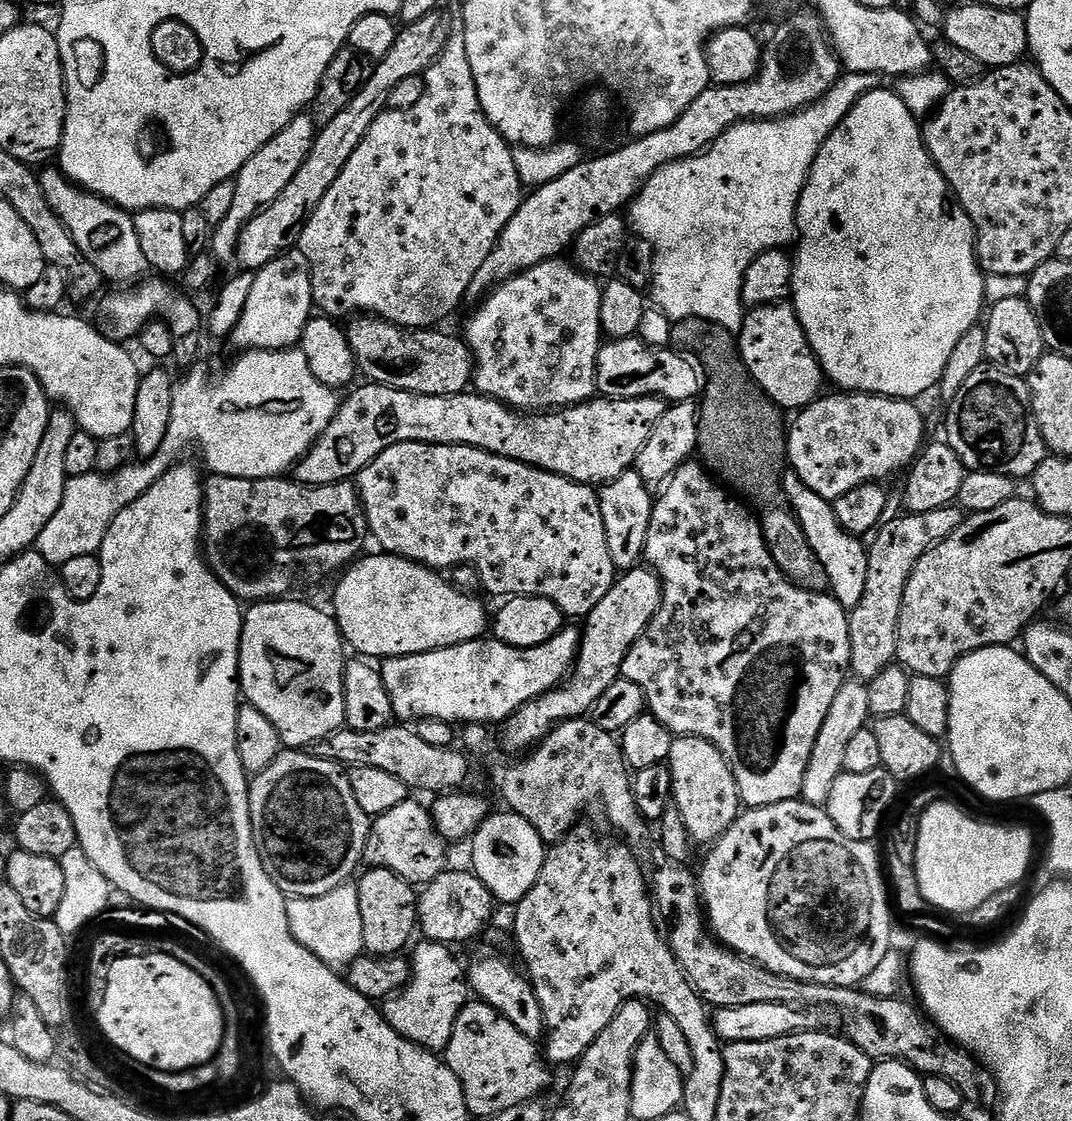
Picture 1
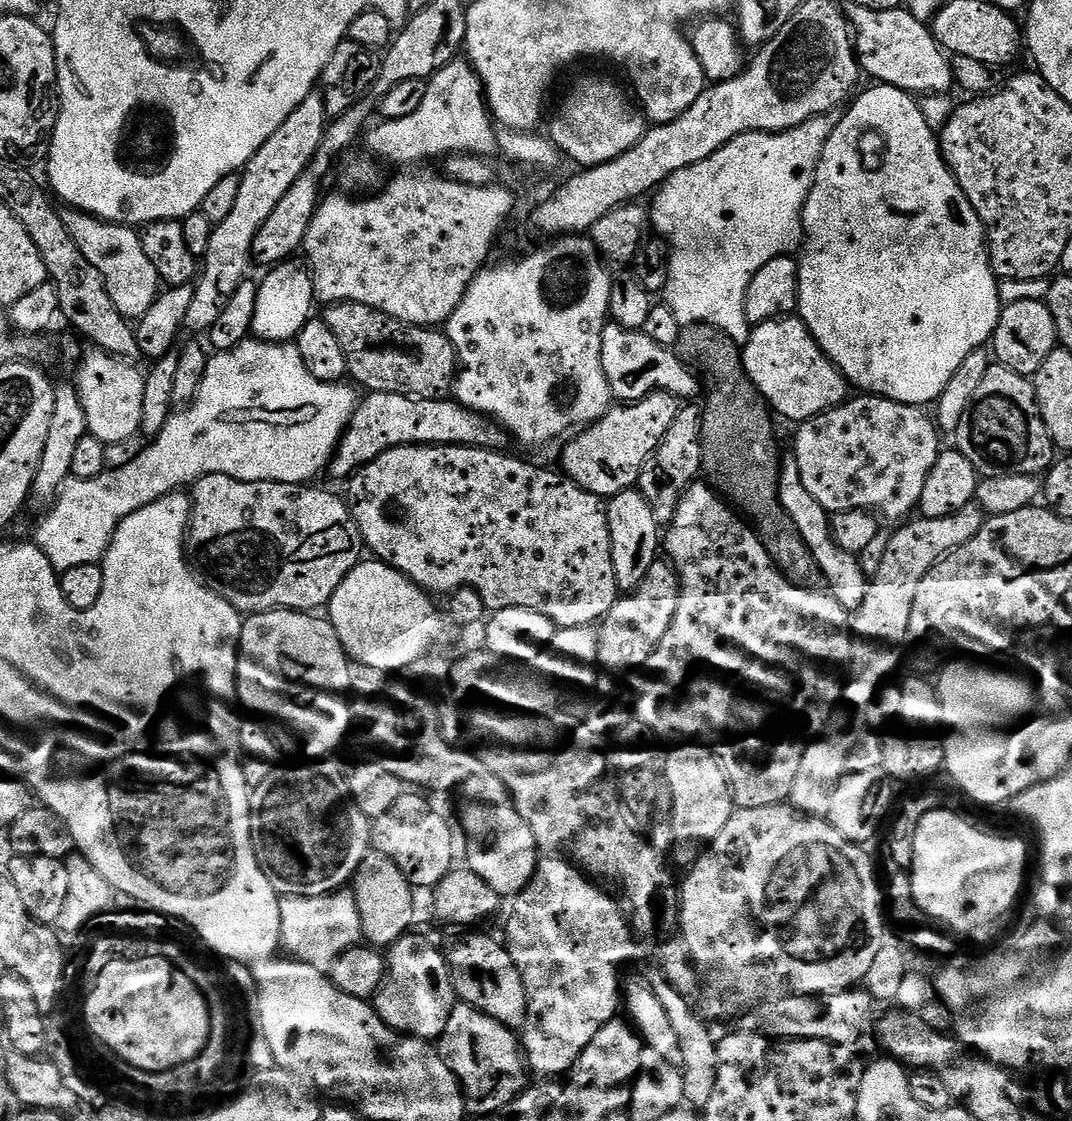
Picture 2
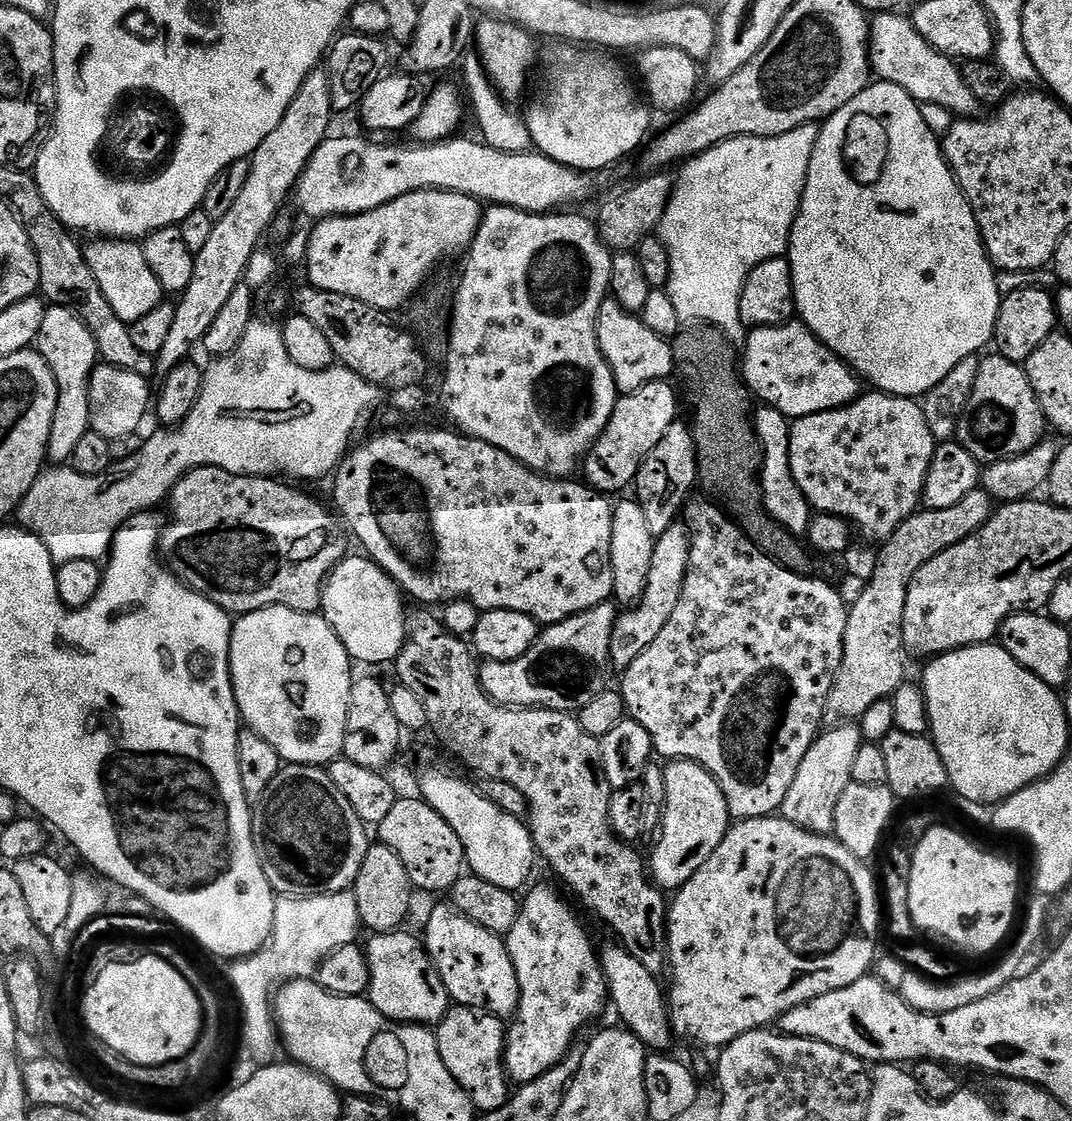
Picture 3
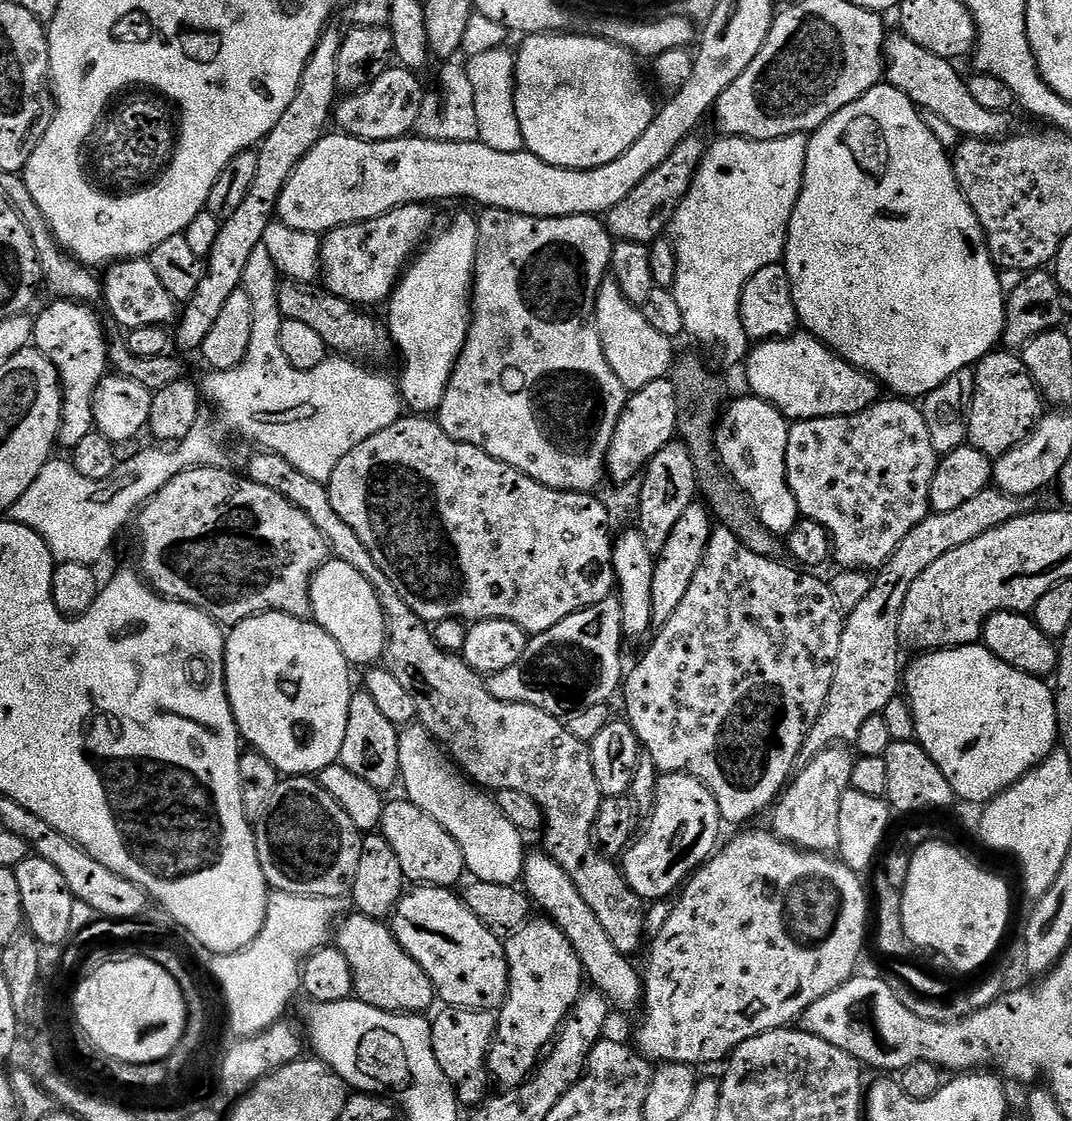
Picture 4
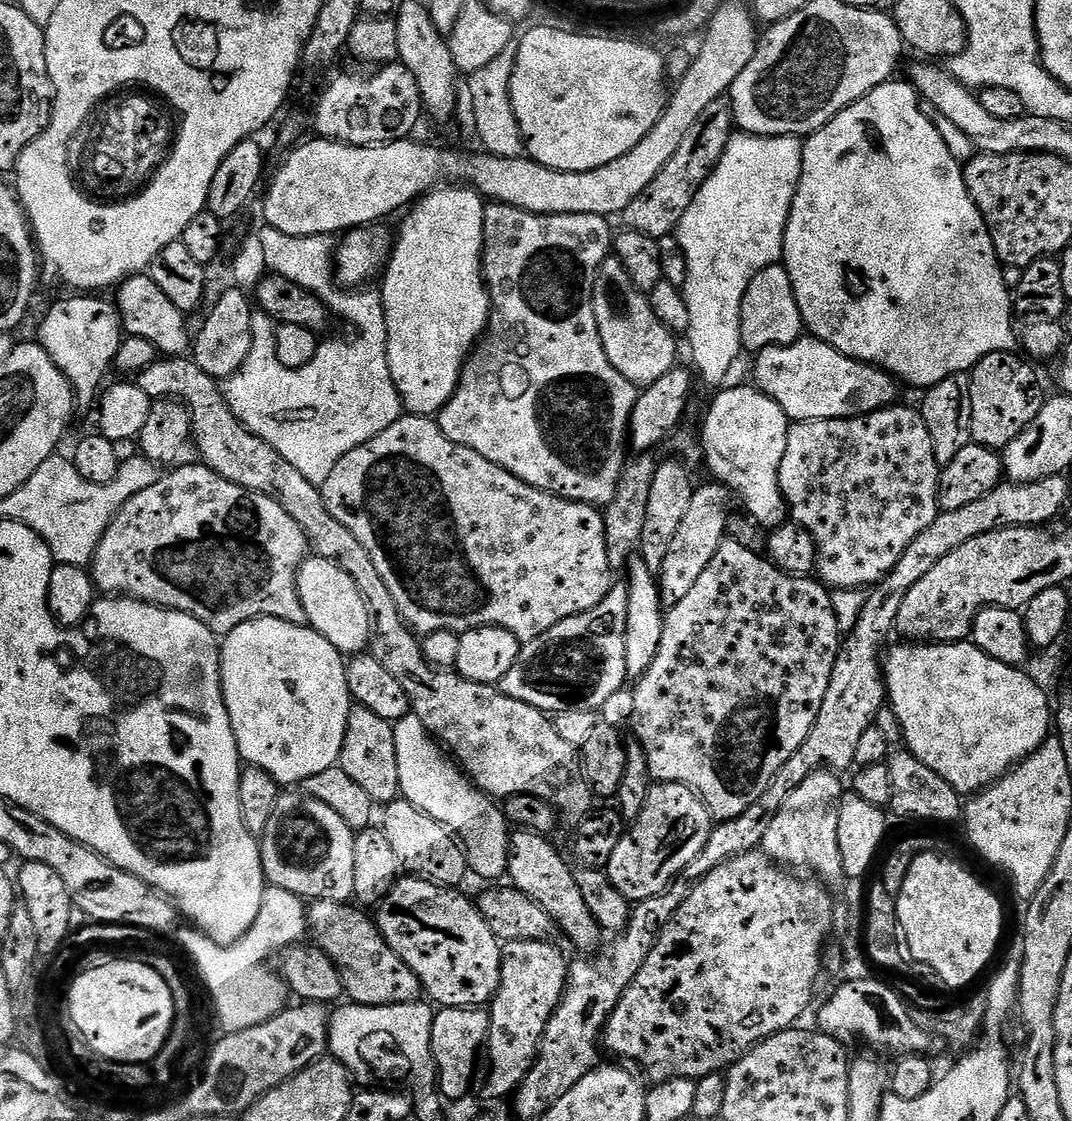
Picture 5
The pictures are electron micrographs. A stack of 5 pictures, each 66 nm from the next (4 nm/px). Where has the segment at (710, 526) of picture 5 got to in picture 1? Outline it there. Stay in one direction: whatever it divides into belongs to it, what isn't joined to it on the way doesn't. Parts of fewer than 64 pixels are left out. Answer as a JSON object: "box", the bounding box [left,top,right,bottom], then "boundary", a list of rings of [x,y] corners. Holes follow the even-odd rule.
{"box":[503,566,663,754],"boundary":[[[647,566],[627,569],[617,579],[606,598],[602,598],[602,602],[598,602],[598,606],[594,606],[583,621],[580,650],[575,653],[570,679],[561,683],[559,688],[534,698],[529,704],[523,704],[513,716],[503,721],[504,744],[510,751],[516,752],[512,754],[527,753],[545,740],[559,724],[566,720],[579,720],[591,713],[598,698],[602,698],[602,694],[606,694],[606,690],[621,679],[622,662],[626,662],[626,654],[658,614],[663,593],[660,577]]]}

